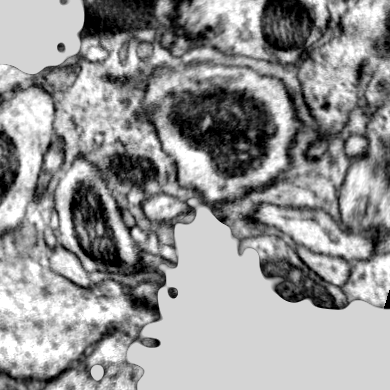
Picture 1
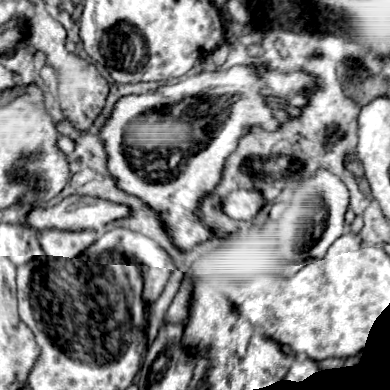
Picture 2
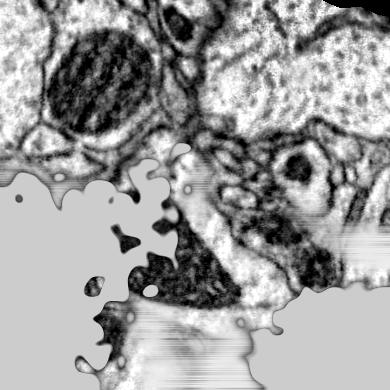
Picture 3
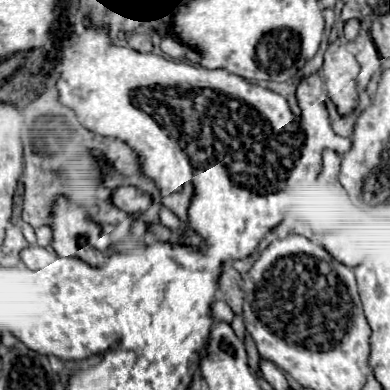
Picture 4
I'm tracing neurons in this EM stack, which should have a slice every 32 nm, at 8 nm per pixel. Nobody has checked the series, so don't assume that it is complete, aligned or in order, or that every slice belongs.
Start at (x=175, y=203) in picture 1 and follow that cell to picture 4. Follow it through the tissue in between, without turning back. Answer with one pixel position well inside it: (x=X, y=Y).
(x=127, y=197)

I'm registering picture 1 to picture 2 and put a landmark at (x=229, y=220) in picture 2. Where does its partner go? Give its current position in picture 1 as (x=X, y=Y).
(x=170, y=220)

